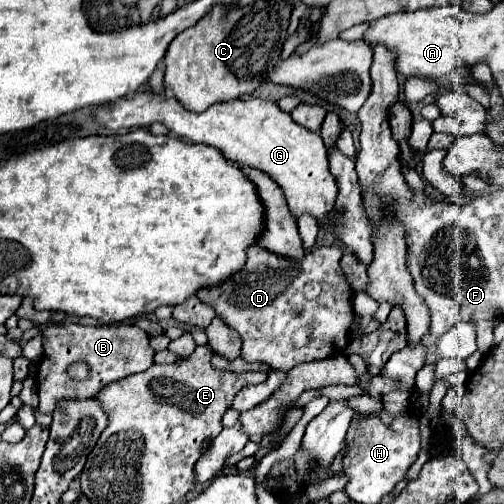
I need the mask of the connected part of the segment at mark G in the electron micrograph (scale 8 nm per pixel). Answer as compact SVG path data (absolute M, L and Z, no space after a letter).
M145 91L105 105L95 113L95 117L101 125L113 131L121 127L149 127L151 123L159 121L171 131L171 135L179 139L213 145L237 165L265 171L265 175L269 175L285 193L289 211L297 219L301 215L311 215L317 221L319 229L323 229L323 225L335 211L335 199L339 189L333 173L329 171L327 153L323 151L327 147L321 135L317 131L309 131L297 125L285 111L277 107L275 101L247 97L211 105L203 113L193 113L185 111L185 107L181 107L181 103L173 97L151 95L149 91Z

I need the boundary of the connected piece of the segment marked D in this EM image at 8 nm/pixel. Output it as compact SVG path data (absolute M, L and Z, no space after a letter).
M261 245L249 247L247 253L247 263L241 271L221 287L197 293L203 303L215 309L217 317L241 335L241 357L245 361L291 371L299 363L337 355L349 345L355 309L353 289L339 267L341 249L319 247L305 255L301 263L279 257Z

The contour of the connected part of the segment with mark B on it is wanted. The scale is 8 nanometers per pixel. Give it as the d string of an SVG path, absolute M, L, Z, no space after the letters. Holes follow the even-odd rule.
M49 325L43 331L43 357L37 367L39 387L39 413L49 415L63 399L89 399L95 397L105 385L121 381L133 373L141 373L153 365L155 351L149 347L149 337L137 325ZM75 361L85 361L93 375L87 381L67 379L67 367Z

